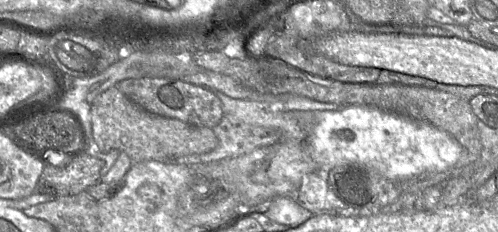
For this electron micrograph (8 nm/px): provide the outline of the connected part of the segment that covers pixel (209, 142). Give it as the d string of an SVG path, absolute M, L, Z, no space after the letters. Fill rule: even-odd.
M112 86L98 95L91 107L93 139L102 152L118 149L125 152L134 163L143 161L176 161L185 155L207 153L218 145L213 128L186 124L178 119L151 114Z

